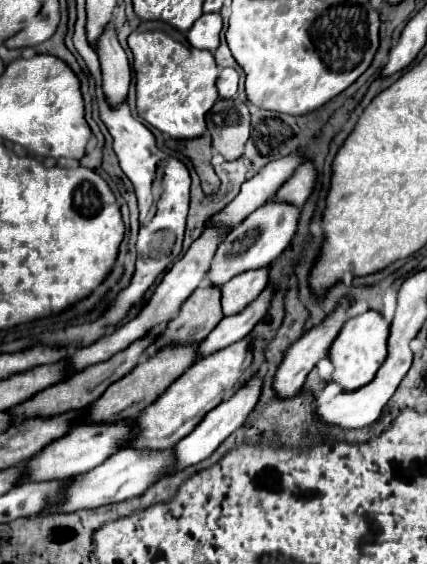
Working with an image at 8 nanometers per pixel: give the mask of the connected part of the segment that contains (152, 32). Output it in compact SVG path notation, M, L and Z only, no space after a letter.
M141 22L127 42L135 58L139 118L177 140L201 136L205 132L205 114L219 100L215 88L219 72L213 54L193 48L183 32L165 22Z

